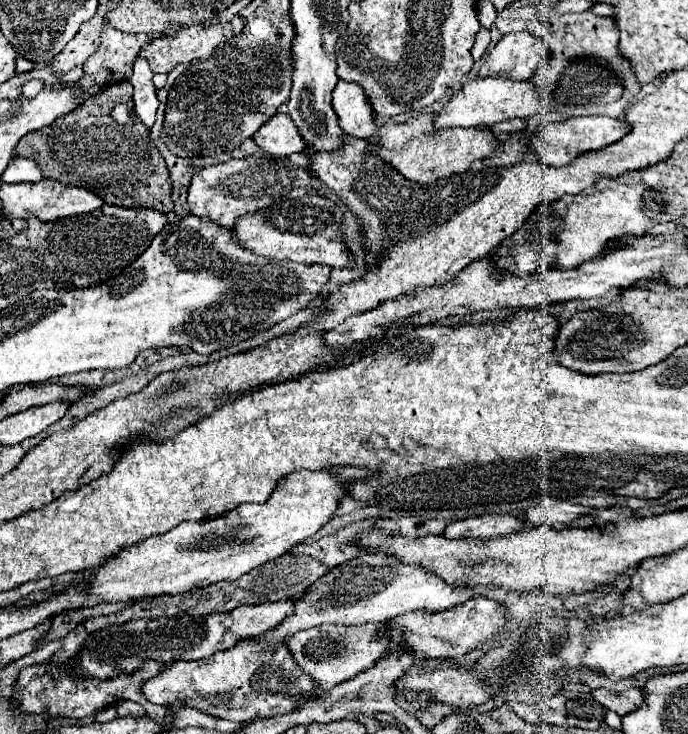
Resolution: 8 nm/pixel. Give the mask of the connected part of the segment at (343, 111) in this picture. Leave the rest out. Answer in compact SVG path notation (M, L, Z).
M338 81L332 91L332 107L338 117L338 125L346 135L358 139L370 139L374 135L374 111L364 95L364 89L356 83Z

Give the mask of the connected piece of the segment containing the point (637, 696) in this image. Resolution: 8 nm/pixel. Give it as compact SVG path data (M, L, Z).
M596 689L592 691L592 697L608 711L614 711L618 713L620 717L626 715L626 713L632 713L636 711L642 703L644 703L644 695L640 689L628 689L624 693L610 693L606 689Z

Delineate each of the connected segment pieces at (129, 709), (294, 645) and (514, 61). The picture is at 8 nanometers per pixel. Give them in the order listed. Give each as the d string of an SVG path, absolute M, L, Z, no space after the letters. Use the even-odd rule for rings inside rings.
M122 700L117 704L116 704L116 710L118 717L125 717L125 716L143 717L146 713L146 711L140 704L130 700Z
M384 623L380 625L356 625L356 627L344 627L344 625L318 625L306 631L298 631L290 637L284 639L284 645L288 647L290 655L294 657L296 665L316 681L316 685L324 691L330 691L334 685L354 679L358 673L370 669L376 665L376 661L380 659L380 655L384 653L384 647L380 647L380 643L376 643L376 639L372 639L372 631L376 631L376 627L384 627Z
M532 33L504 35L488 53L478 69L478 77L502 79L530 79L538 63L548 57L548 49L540 37Z

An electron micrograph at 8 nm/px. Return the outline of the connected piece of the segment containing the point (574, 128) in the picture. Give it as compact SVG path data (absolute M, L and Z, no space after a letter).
M574 117L562 123L550 123L540 127L538 133L528 141L528 145L540 143L540 147L532 149L536 157L552 167L560 167L564 163L570 163L580 153L602 149L606 145L612 145L614 141L620 141L628 131L628 123L614 117Z

